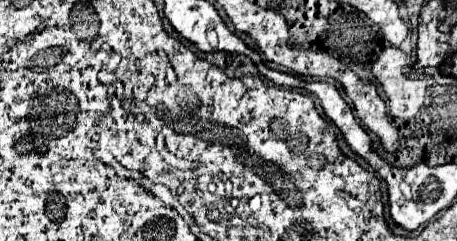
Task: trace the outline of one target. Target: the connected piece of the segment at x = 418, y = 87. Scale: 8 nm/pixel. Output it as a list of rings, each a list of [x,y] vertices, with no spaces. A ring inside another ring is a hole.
[[[384,48],[378,60],[372,64],[372,74],[384,86],[390,114],[410,120],[416,116],[426,98],[426,80],[412,80],[404,74],[406,54],[396,48]]]

